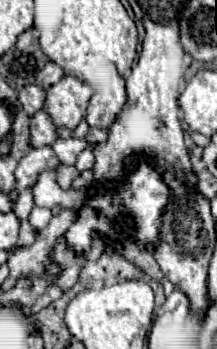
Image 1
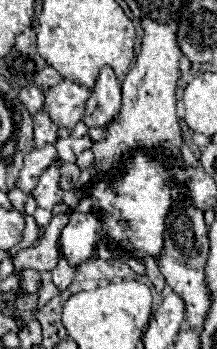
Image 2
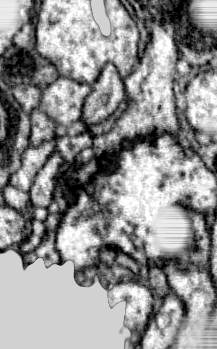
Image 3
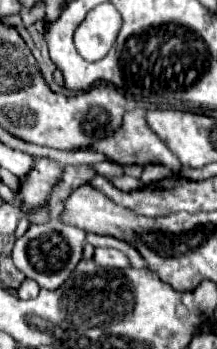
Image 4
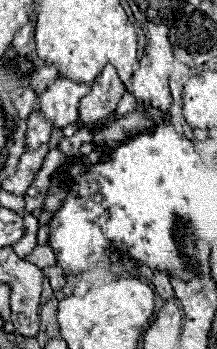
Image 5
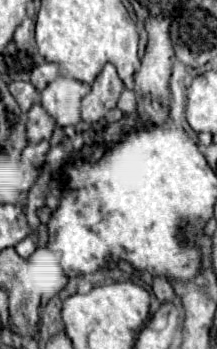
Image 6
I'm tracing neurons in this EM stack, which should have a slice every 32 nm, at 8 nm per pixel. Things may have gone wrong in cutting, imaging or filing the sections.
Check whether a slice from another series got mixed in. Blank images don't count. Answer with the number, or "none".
4

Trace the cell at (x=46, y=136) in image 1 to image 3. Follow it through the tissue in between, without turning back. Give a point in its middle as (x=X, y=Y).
(x=42, y=127)

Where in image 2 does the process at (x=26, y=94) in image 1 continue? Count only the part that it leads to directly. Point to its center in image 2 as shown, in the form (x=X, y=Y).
(x=34, y=99)

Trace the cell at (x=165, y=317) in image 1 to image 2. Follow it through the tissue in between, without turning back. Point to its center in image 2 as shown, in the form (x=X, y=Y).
(x=167, y=323)

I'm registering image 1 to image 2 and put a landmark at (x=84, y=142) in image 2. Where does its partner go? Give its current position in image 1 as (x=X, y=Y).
(x=85, y=142)

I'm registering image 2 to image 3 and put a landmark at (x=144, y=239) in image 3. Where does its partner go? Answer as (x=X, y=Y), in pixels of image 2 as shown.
(x=145, y=240)

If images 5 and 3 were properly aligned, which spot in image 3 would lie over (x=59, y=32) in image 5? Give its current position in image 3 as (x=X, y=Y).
(x=58, y=31)

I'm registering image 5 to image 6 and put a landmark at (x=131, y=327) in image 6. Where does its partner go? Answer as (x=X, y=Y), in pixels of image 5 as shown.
(x=136, y=324)

